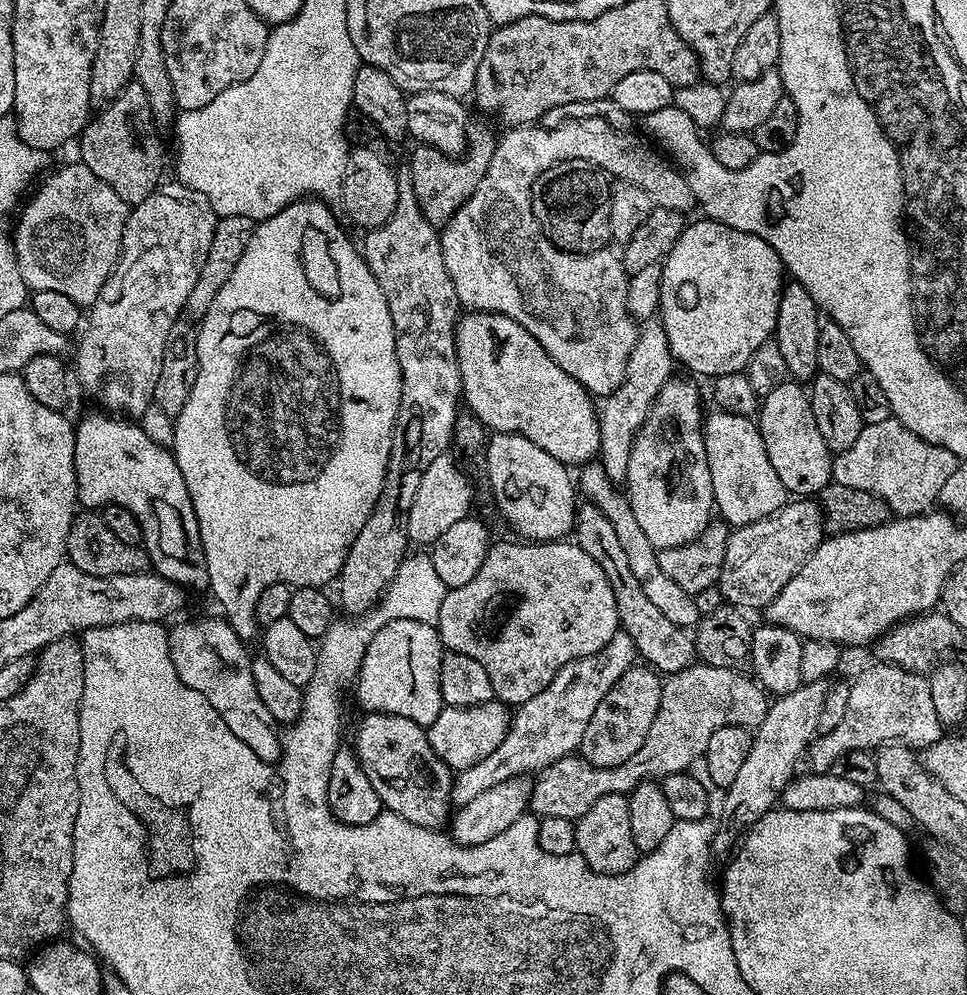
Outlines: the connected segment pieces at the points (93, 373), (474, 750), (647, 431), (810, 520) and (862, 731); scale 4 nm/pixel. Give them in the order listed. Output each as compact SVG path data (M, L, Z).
M179 182L171 183L161 183L152 191L150 198L129 211L120 263L110 274L106 286L102 286L98 298L87 309L86 323L79 333L80 345L76 348L75 383L77 380L81 390L104 407L101 409L128 418L139 418L154 403L154 386L158 386L168 335L176 321L181 319L190 290L194 290L194 282L198 282L198 274L202 274L218 219L210 202L206 202L198 190L190 190L190 186Z
M497 699L465 708L446 706L438 718L427 725L428 741L434 754L438 754L438 758L442 758L442 762L446 762L453 773L459 774L470 766L478 766L486 754L494 754L494 750L498 750L498 745L502 743L502 738L506 738L508 728L512 725L512 718L509 705L502 704Z
M679 378L667 380L658 398L652 403L650 414L630 450L626 495L634 510L634 519L646 533L646 538L650 538L650 546L658 550L686 546L692 540L698 539L704 532L704 527L713 519L714 501L710 470L706 462L700 392L690 381Z
M812 498L789 499L781 508L774 510L774 514L729 531L726 558L722 562L718 581L725 601L741 610L767 609L782 586L786 586L786 582L798 574L798 570L824 539L824 509Z
M872 662L872 665L856 681L851 681L846 702L846 714L842 714L842 722L838 722L838 726L821 731L808 745L806 749L807 767L814 772L829 771L834 766L834 761L841 754L846 754L846 750L876 750L893 742L903 742L913 750L923 750L929 748L934 742L938 742L942 735L942 725L934 710L928 681L927 675L899 668L896 664Z

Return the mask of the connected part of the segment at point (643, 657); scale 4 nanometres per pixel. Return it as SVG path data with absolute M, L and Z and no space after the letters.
M584 502L577 507L574 543L586 550L586 554L590 554L590 558L594 558L598 566L602 566L602 571L610 582L610 590L614 590L620 628L632 639L639 659L645 665L651 666L657 673L671 674L681 672L697 659L695 639L685 629L670 622L666 614L661 614L654 607L654 602L650 602L649 596L642 591L638 577L630 570L630 561L622 551L614 526L608 521L606 514L598 510L598 506Z

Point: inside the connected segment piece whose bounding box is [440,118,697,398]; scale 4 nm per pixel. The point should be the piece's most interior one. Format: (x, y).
(575, 303)

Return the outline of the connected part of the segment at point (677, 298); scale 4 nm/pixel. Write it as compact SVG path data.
M699 218L685 227L674 250L662 261L661 298L658 319L666 330L673 361L685 364L700 376L715 378L745 371L750 354L776 331L780 290L786 283L786 268L770 242L762 242L746 230L734 230L717 220Z

